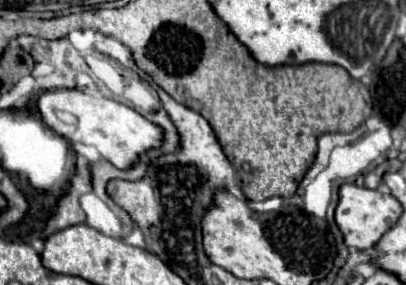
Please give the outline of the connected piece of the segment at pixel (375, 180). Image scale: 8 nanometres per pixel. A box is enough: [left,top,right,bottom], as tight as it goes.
[364,163,388,189]

